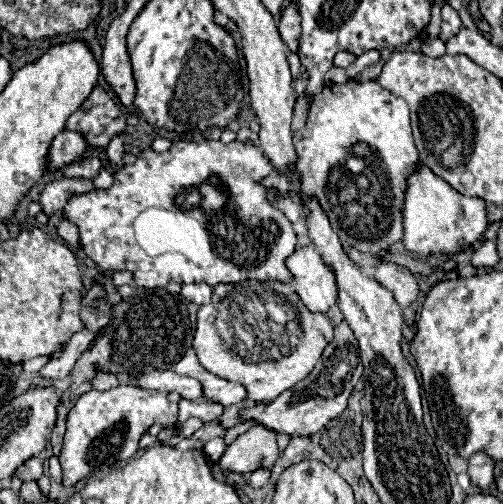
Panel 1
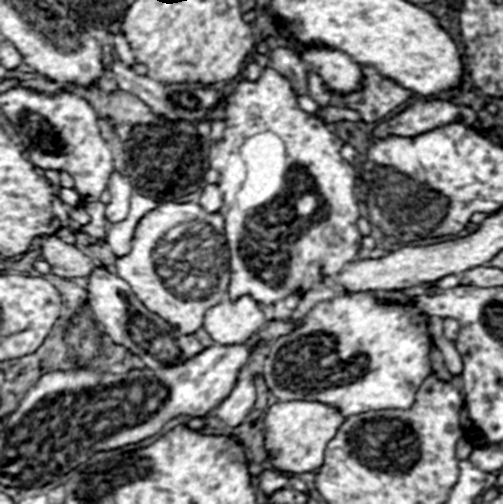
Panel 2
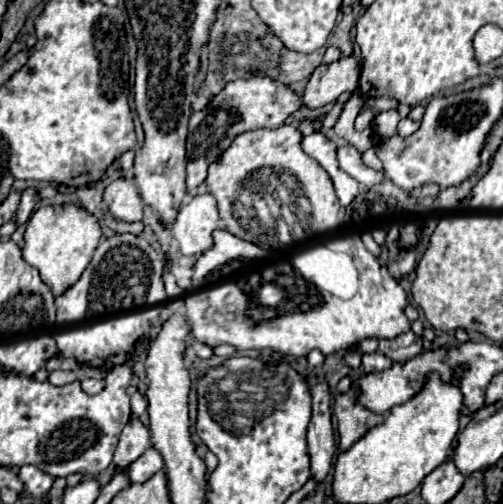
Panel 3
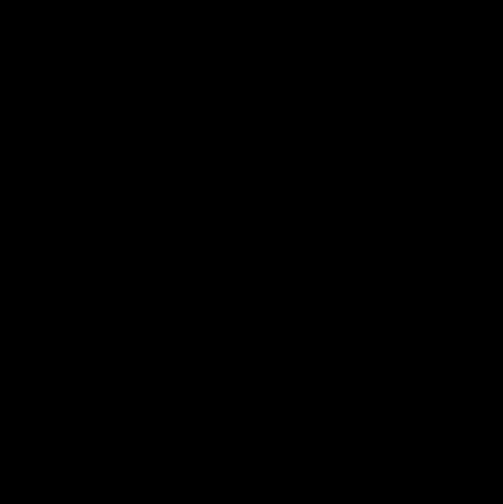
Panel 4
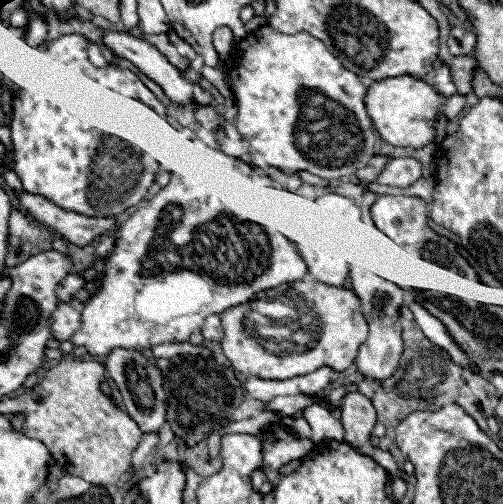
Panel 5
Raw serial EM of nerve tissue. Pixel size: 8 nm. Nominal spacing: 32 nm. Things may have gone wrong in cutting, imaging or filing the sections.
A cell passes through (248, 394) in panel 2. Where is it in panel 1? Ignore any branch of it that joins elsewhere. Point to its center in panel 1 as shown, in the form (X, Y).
(403, 286)

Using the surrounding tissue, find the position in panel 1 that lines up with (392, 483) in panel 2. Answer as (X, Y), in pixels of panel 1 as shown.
(484, 126)

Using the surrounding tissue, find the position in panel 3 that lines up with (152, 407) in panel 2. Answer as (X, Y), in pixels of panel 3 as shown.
(158, 110)

